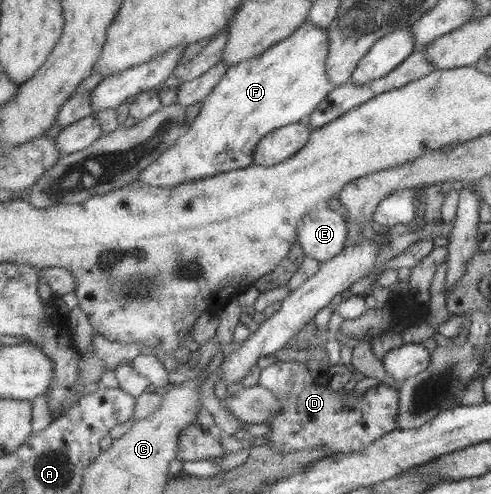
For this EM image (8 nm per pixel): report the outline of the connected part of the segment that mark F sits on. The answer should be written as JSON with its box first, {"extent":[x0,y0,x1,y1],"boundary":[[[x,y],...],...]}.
{"extent":[136,21,335,188],"boundary":[[[304,21],[290,36],[270,45],[264,52],[230,65],[210,94],[201,100],[198,114],[188,124],[189,127],[166,152],[160,153],[150,162],[150,165],[138,175],[136,182],[146,184],[150,188],[172,188],[190,180],[200,180],[252,164],[252,152],[262,137],[286,124],[306,120],[335,87],[326,76],[327,52],[327,30],[310,21]]]}

